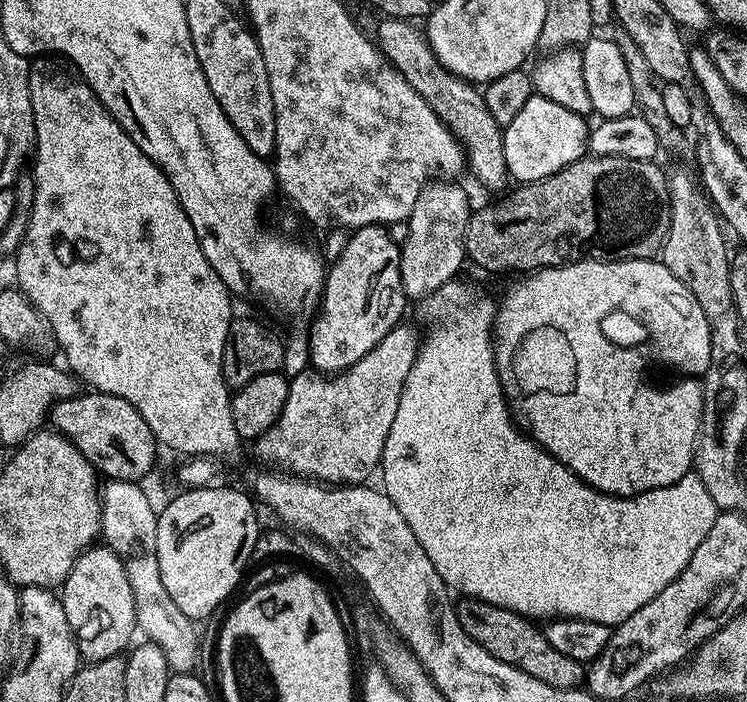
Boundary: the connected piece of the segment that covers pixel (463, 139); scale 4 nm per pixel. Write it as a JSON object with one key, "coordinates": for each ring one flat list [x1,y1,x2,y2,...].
{"coordinates":[[393,16,381,19,381,24,374,32,374,43,384,57,391,62,426,98,426,102,434,114,444,121,444,125,456,135,457,140,464,148,466,168,473,172,475,178,486,188,498,190,509,183,510,177,506,166,506,150,504,149,504,129,501,124,494,122,494,114,486,110,481,99,482,92,477,85,463,80,458,74,446,70,442,62,434,54,434,50,428,45,428,37,423,31,416,29,417,25,411,20,399,20]]}

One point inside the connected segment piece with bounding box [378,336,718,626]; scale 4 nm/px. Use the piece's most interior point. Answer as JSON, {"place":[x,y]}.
{"place":[504,522]}

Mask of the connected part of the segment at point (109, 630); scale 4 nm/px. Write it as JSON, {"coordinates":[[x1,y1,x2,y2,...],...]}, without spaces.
{"coordinates":[[93,546,84,551,74,562,58,595,62,610,66,610,66,622,70,622,70,630,76,635,76,645,85,661,120,656,133,643,132,635,138,632,134,593,126,566,114,550]]}

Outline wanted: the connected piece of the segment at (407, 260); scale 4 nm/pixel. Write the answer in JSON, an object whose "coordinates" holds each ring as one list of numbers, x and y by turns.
{"coordinates":[[434,180,426,184,420,192,418,201,414,204,407,222,410,226,410,235,400,247,399,270,402,278,403,290,409,298,425,299,431,296,445,282,455,279,462,264,466,262,465,250,466,230,472,213,472,205,465,190,450,180]]}

